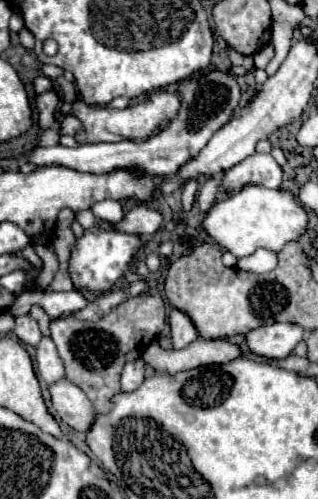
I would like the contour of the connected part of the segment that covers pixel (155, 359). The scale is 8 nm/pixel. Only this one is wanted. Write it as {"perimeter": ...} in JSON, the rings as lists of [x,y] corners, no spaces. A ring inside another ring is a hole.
{"perimeter":[[[195,339],[191,345],[185,349],[163,349],[157,341],[153,341],[141,355],[145,365],[149,365],[153,371],[165,373],[165,375],[175,375],[179,371],[189,371],[197,369],[201,365],[221,365],[221,363],[231,363],[239,359],[241,347],[229,341],[203,341]]]}

